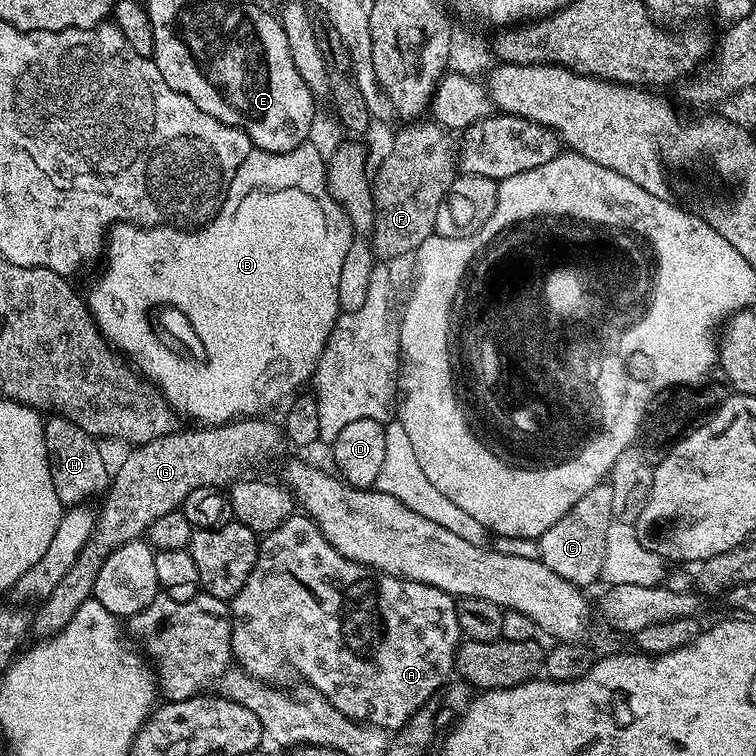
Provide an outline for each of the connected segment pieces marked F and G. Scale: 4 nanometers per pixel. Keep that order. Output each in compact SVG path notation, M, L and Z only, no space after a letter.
M408 122L403 125L404 133L397 138L392 144L392 149L388 152L388 157L380 164L380 169L375 169L374 172L374 183L372 184L372 198L376 201L376 221L374 222L374 228L371 234L372 250L376 253L377 257L384 262L393 262L399 256L404 256L407 254L414 254L422 246L422 242L426 242L426 238L430 238L434 235L438 228L438 221L442 216L442 209L445 207L448 191L450 186L456 180L458 175L458 144L455 139L451 140L449 129L441 127L440 124L436 122L430 122L430 124L420 124L424 122Z
M237 418L227 424L218 424L215 426L192 426L189 432L177 430L166 434L165 436L156 436L150 442L135 445L132 452L120 465L115 465L114 471L110 476L110 483L103 493L102 501L104 505L98 508L96 512L96 525L86 542L82 546L82 554L74 558L74 564L66 574L62 574L62 579L50 594L39 601L40 608L30 620L30 628L37 637L47 638L53 632L60 632L74 618L78 612L78 606L82 602L93 599L95 590L95 579L98 578L98 572L102 569L103 563L112 551L118 550L124 543L131 540L139 540L147 533L150 522L157 518L162 518L162 514L170 514L177 511L183 505L186 494L194 494L202 486L231 485L232 481L247 477L255 468L260 468L263 464L268 464L271 460L276 460L286 449L286 437L279 423L271 424L266 418Z

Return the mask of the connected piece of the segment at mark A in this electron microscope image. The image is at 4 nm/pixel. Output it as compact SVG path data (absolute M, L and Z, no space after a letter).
M293 514L282 526L267 533L259 541L258 558L254 562L254 570L250 570L250 578L246 578L246 586L238 590L238 594L230 601L233 618L232 654L239 667L255 680L263 682L275 681L275 676L283 668L293 668L305 676L311 687L319 690L335 708L346 714L351 720L373 724L385 730L401 728L409 718L426 703L431 696L437 695L449 683L456 667L456 649L462 643L462 633L458 622L456 600L449 592L438 590L434 586L426 586L422 582L400 580L396 576L388 576L374 568L368 568L353 560L347 560L322 534L322 530L307 514Z

